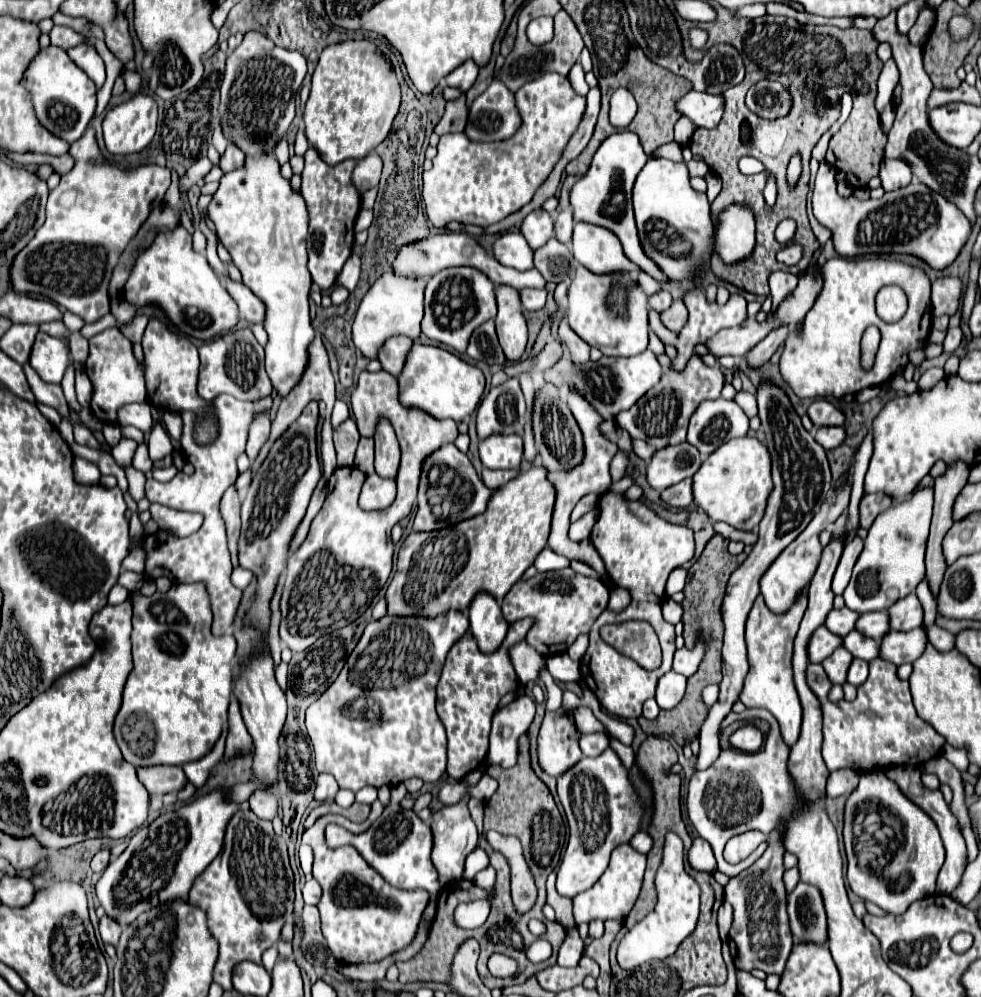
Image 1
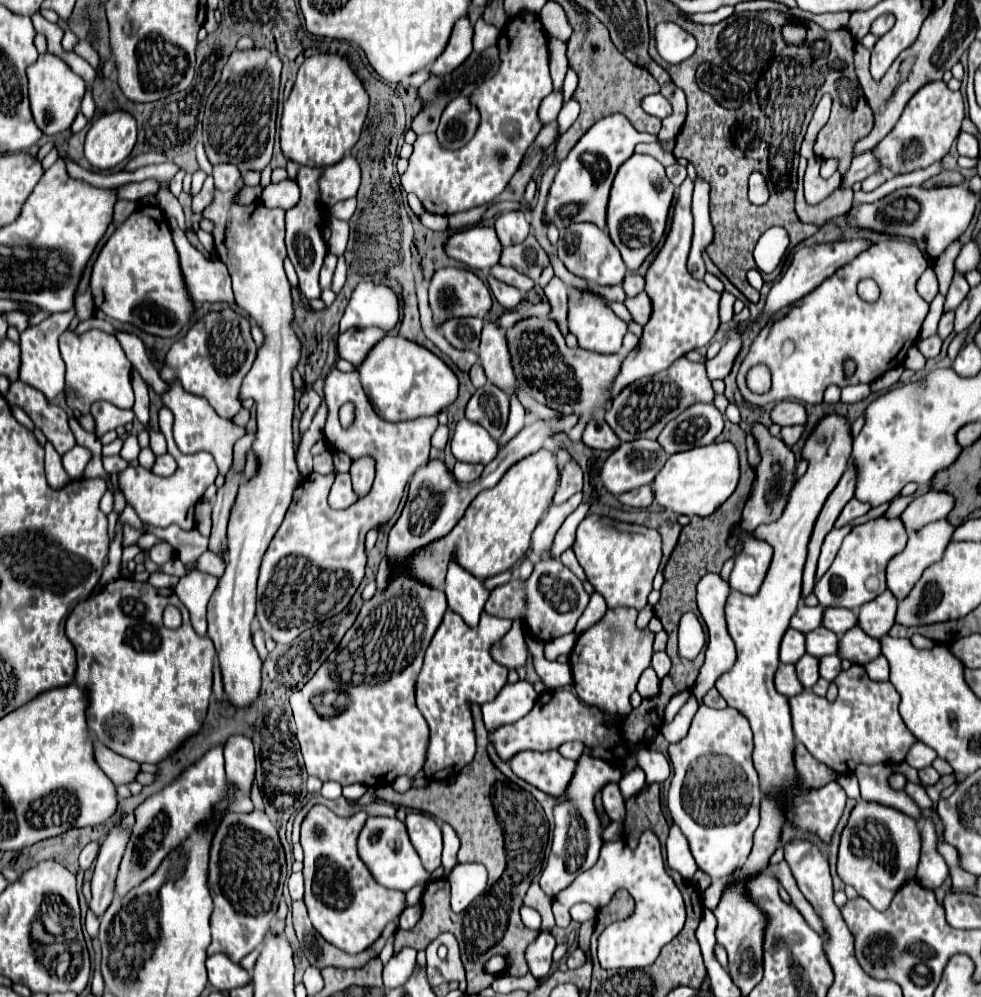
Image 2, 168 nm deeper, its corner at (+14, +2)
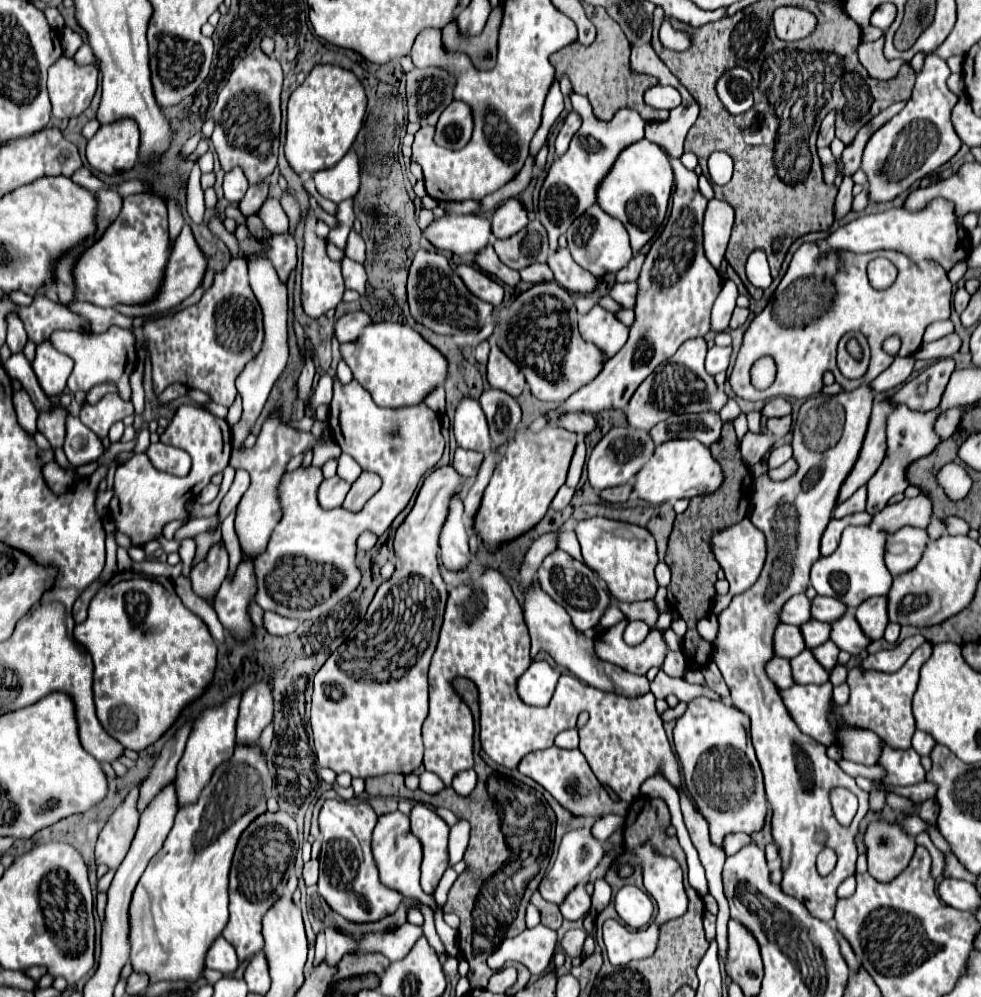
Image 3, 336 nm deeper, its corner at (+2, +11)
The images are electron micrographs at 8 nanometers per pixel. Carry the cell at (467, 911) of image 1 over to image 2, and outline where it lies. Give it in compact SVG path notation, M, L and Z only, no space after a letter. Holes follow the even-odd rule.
M457 864L447 874L447 880L451 884L451 908L453 912L463 912L485 892L487 872L481 864Z

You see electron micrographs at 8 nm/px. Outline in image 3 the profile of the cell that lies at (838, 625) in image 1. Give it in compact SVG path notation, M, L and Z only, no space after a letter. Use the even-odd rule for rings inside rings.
M797 595L789 599L789 603L785 603L785 607L781 609L781 623L803 625L809 619L813 617L811 617L811 599L807 599L807 595Z

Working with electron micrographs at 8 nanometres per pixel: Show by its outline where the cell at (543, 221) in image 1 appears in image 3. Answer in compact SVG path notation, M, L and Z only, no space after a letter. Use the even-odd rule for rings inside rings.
M517 199L505 201L501 207L495 209L495 213L491 217L493 235L497 239L505 239L505 237L511 237L511 235L519 233L521 229L527 227L527 223L529 223L527 209Z

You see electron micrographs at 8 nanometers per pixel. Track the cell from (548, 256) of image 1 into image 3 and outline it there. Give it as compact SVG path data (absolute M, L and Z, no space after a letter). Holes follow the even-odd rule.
M531 221L525 231L519 231L509 239L495 239L493 249L507 267L517 271L533 263L547 263L547 231L539 221Z

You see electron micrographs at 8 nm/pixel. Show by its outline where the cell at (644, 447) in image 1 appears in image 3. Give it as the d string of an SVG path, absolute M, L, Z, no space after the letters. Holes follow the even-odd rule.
M569 413L569 415L563 415L557 425L563 425L565 429L577 435L589 435L597 429L597 419L589 413Z

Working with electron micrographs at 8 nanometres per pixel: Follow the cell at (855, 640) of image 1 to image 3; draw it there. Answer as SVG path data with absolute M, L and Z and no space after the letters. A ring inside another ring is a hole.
M809 621L805 625L801 625L801 633L803 633L803 639L807 643L809 649L815 649L819 647L821 643L829 641L829 635L831 635L831 625L829 623L821 623L821 621Z

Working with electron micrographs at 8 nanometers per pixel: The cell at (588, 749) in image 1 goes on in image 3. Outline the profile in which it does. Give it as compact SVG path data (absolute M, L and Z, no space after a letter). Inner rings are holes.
M569 729L569 731L559 733L557 739L555 739L555 745L563 747L563 749L575 749L575 747L579 747L579 733L577 733L577 729Z

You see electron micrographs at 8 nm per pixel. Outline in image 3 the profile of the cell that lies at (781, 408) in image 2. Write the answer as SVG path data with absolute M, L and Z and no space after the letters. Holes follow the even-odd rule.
M785 397L771 399L763 409L763 417L785 417L785 415L791 415L791 413L793 413L793 405Z

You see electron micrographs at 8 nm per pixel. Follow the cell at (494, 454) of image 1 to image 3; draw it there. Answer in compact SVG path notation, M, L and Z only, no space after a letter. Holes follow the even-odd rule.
M463 399L455 411L453 433L457 445L461 449L487 453L493 447L493 439L489 437L489 425L485 413L475 399Z

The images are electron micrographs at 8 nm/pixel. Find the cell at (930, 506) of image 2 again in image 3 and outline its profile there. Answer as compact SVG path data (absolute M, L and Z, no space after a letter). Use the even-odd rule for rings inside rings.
M919 493L915 499L903 499L901 503L887 505L881 513L873 517L873 525L885 531L899 531L901 527L927 527L933 519L933 499Z

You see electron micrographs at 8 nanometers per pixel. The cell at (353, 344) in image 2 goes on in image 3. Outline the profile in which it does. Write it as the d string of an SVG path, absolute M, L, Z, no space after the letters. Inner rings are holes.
M355 311L355 313L347 313L343 315L337 323L335 323L335 337L339 339L339 343L353 343L357 341L357 337L363 333L363 329L367 325L371 325L373 319L369 313L365 311Z

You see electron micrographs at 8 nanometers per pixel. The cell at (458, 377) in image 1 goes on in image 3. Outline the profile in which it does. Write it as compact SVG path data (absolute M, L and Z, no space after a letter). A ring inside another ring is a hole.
M373 323L357 343L343 343L341 355L349 363L353 377L371 393L379 407L419 405L425 397L441 387L449 375L449 363L437 347L427 343L415 329L403 323Z

